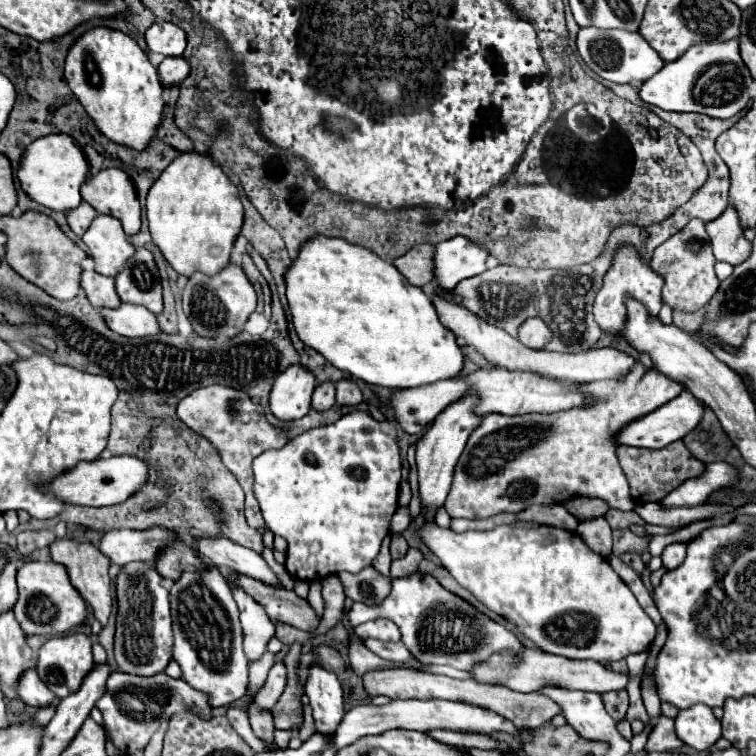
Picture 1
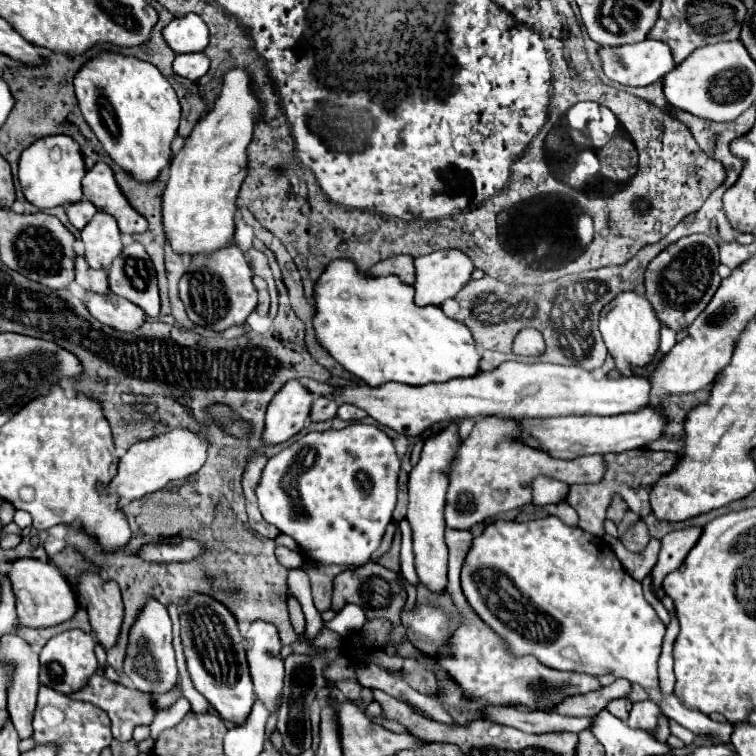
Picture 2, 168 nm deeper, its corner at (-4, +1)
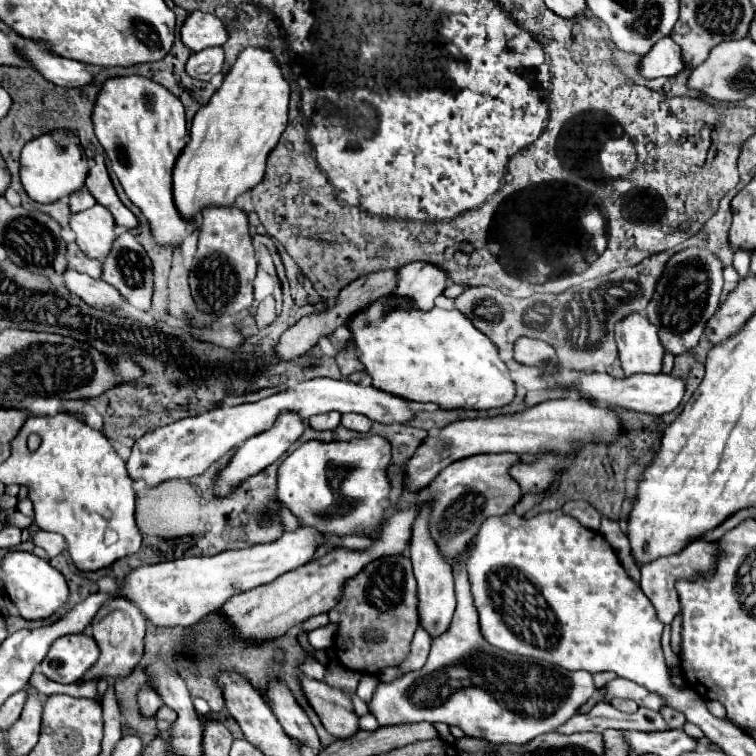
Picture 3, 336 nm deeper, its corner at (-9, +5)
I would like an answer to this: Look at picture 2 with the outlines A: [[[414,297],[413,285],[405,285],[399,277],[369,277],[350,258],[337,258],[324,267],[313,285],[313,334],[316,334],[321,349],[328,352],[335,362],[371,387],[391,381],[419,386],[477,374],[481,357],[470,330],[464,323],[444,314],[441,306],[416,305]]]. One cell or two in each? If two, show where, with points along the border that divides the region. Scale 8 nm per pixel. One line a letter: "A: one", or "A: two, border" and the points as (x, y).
A: one

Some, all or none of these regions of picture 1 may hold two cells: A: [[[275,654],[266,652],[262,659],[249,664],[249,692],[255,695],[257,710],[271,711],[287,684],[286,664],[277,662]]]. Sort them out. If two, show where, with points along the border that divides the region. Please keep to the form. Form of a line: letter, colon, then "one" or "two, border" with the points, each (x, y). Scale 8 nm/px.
A: two, border (276, 661), (268, 670), (264, 682), (255, 694)

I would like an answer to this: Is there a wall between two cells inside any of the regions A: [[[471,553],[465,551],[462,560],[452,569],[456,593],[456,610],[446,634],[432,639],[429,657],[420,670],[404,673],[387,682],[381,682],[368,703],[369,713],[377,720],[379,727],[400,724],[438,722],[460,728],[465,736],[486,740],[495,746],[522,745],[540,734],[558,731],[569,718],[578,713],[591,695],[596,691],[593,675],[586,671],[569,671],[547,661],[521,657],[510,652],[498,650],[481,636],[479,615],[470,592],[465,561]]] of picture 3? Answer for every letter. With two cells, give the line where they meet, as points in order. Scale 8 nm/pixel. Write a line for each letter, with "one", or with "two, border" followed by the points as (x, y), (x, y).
A: one

